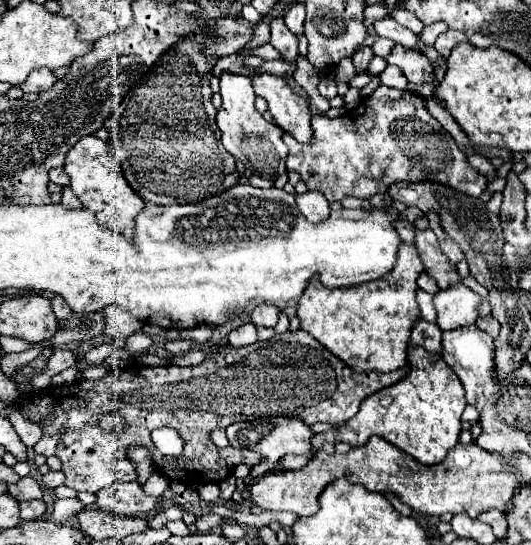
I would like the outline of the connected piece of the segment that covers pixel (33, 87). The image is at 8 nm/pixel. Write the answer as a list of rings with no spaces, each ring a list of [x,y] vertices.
[[[35,69],[19,87],[23,89],[23,93],[41,93],[41,91],[51,89],[55,81],[57,79],[49,69]]]

